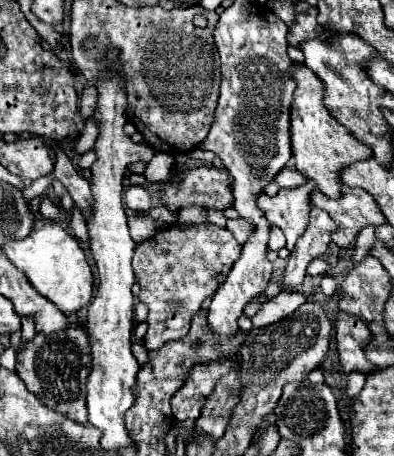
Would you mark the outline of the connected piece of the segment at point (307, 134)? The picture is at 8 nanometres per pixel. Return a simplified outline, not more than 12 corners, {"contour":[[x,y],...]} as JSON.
{"contour":[[294,64],[296,170],[328,198],[372,156],[324,106],[324,84]]}

